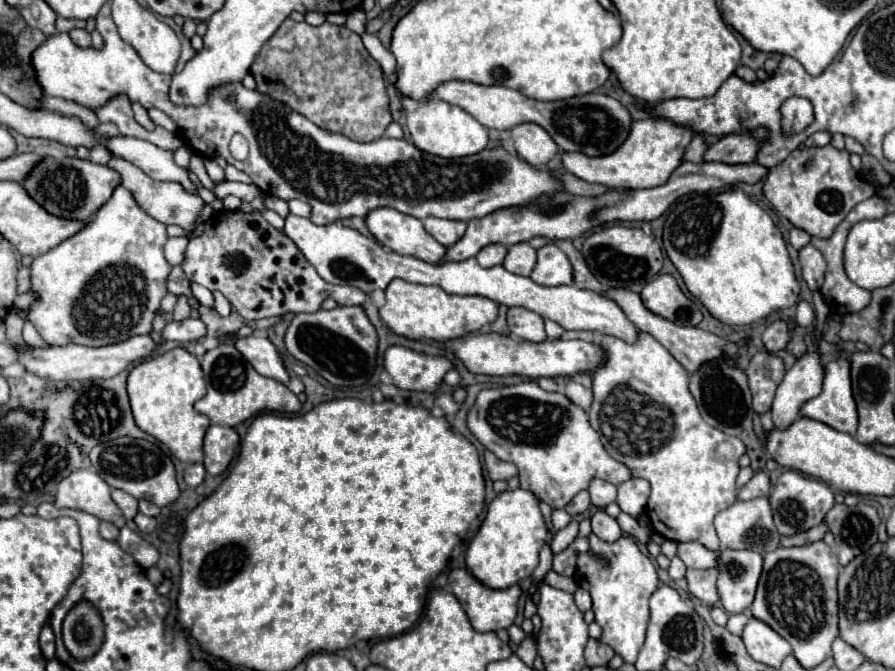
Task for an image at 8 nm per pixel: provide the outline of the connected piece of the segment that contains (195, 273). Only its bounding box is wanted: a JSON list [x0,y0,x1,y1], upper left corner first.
[182,211,366,321]

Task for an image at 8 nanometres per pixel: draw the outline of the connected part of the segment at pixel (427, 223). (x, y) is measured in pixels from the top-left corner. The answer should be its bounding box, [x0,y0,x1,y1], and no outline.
[424,217,466,247]

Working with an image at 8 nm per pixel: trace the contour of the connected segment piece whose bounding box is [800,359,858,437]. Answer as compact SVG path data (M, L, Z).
M834 359L824 371L822 393L810 399L800 413L854 437L858 427L858 409L852 395L850 359Z

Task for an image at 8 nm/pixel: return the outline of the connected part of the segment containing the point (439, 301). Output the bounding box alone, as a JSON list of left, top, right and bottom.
[380,279,498,341]

